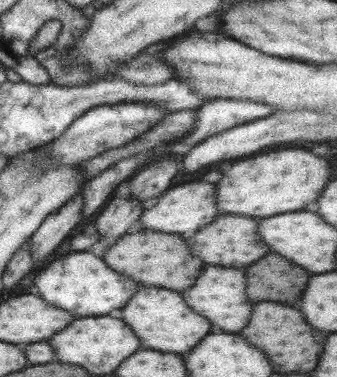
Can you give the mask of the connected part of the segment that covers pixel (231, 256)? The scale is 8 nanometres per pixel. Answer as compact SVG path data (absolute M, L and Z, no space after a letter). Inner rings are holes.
M220 214L209 225L198 230L192 238L186 240L192 254L204 260L206 264L216 266L228 266L228 268L246 268L259 261L266 253L270 252L270 246L262 240L258 232L259 219L254 216L242 216L238 214Z

